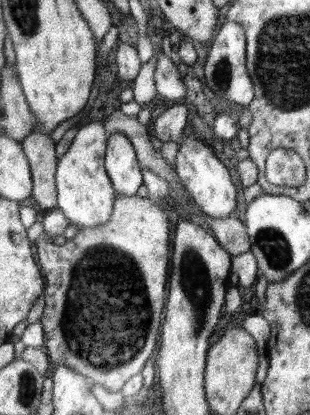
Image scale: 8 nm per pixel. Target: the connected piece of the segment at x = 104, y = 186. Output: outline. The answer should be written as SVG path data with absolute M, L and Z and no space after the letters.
M102 122L81 126L56 165L57 209L79 228L106 225L113 214L113 203L118 195L105 169L107 138L108 133Z

